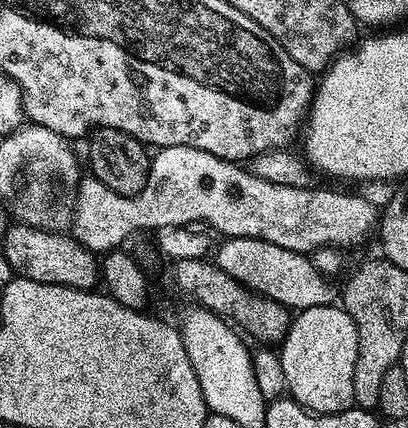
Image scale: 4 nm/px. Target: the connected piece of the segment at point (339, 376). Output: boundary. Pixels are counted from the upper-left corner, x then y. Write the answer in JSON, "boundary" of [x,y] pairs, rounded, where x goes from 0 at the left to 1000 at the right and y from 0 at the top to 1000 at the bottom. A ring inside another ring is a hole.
{"boundary":[[[826,708],[765,715],[723,736],[711,750],[711,769],[686,797],[686,829],[696,855],[701,916],[760,963],[841,963],[848,953],[870,951],[863,879],[873,874],[873,836],[877,834],[877,764],[868,745],[848,731],[848,722]]]}

